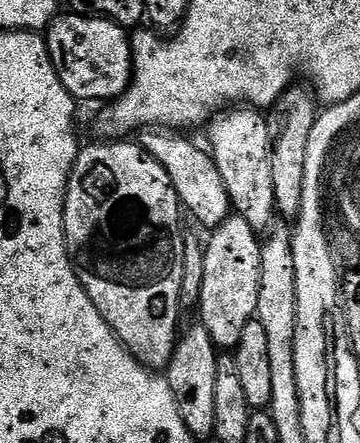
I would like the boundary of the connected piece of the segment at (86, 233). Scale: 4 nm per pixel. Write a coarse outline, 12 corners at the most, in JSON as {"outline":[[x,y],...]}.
{"outline":[[131,140],[79,151],[63,231],[89,300],[163,372],[185,233]]}

